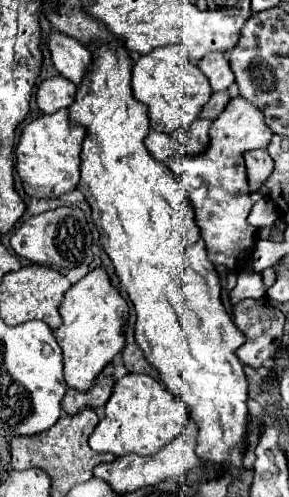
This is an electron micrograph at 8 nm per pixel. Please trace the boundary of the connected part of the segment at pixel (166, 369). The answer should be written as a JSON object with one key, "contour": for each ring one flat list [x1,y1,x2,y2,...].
{"contour":[[59,30,47,34,47,48,51,52,53,66,61,76,67,76,73,84,79,84,75,102,69,106,69,122,85,128,85,140,81,150,81,178,77,190,83,190,85,200,91,206,91,218,99,230,99,242,113,262,115,274,129,300,135,306,135,338,149,364,159,370,161,382,167,390,185,400,199,426,197,456,213,466,225,466,225,472,233,476,241,474,247,440,247,378,235,350,243,344,243,332,239,332,221,304,219,276,207,258,207,250,199,228,195,224,191,202,181,190,175,174,157,162,145,148,143,140,149,134,149,118,145,104,137,102,131,92,131,58,123,44,123,38,115,38,107,44,87,44,87,48]]}

